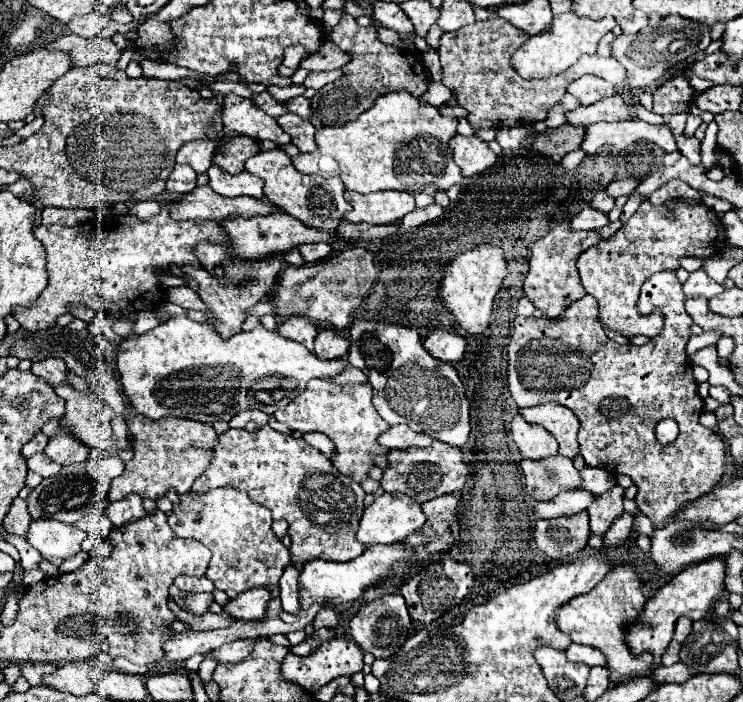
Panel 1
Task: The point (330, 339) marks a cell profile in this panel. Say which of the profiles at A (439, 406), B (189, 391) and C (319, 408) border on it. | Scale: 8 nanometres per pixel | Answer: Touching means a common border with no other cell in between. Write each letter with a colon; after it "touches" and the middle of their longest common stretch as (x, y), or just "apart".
A: touches (348, 345)
B: touches (329, 359)
C: apart

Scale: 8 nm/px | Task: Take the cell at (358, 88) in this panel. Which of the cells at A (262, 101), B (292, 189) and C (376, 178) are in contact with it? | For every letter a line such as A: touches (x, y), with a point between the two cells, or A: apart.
A: apart
B: apart
C: touches (370, 106)

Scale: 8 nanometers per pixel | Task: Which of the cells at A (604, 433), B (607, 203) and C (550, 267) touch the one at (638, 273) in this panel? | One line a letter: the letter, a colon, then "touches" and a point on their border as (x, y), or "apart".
A: touches (654, 312)
B: apart
C: touches (577, 267)

